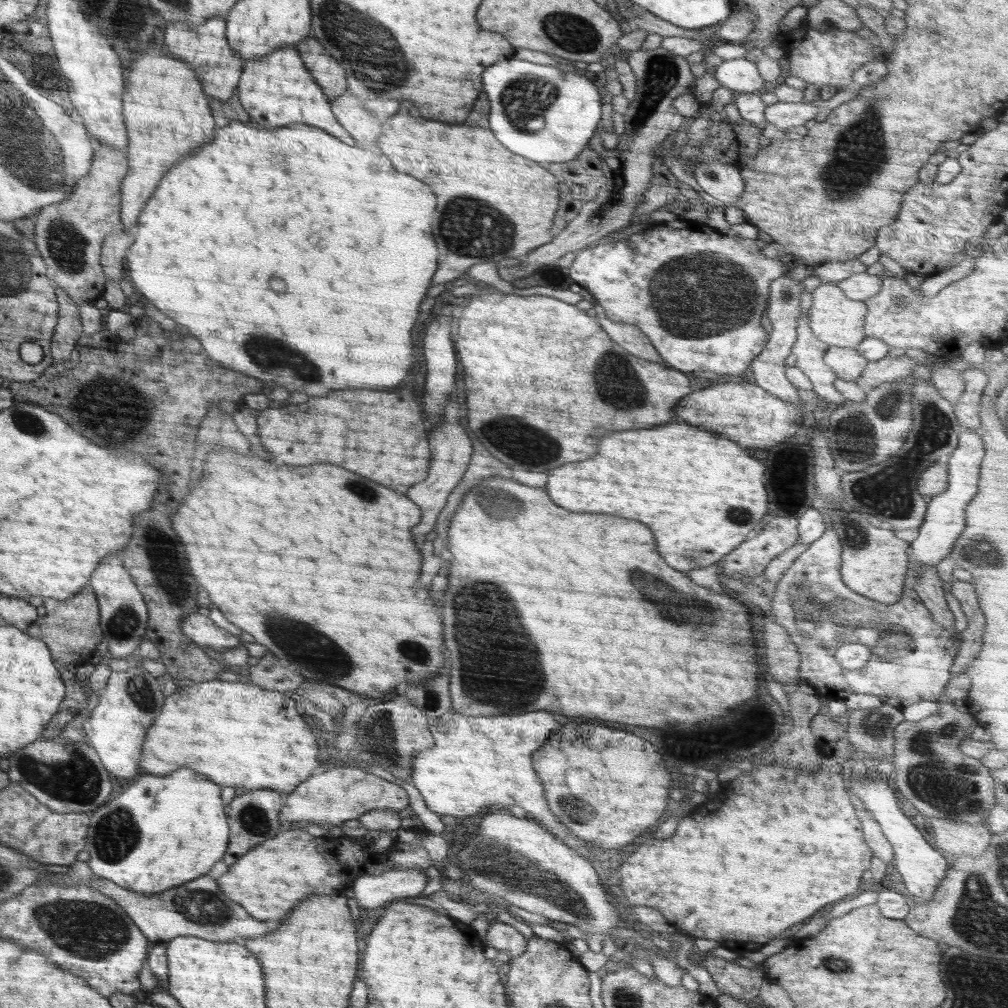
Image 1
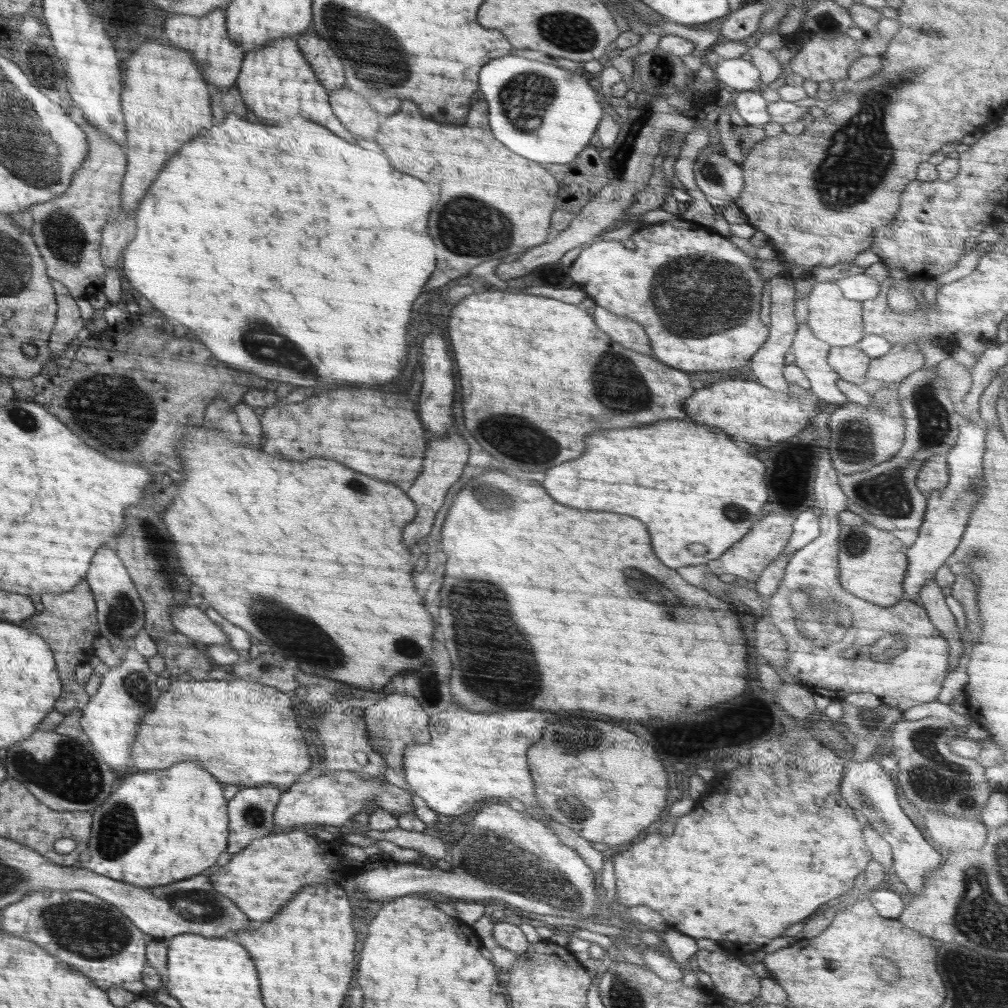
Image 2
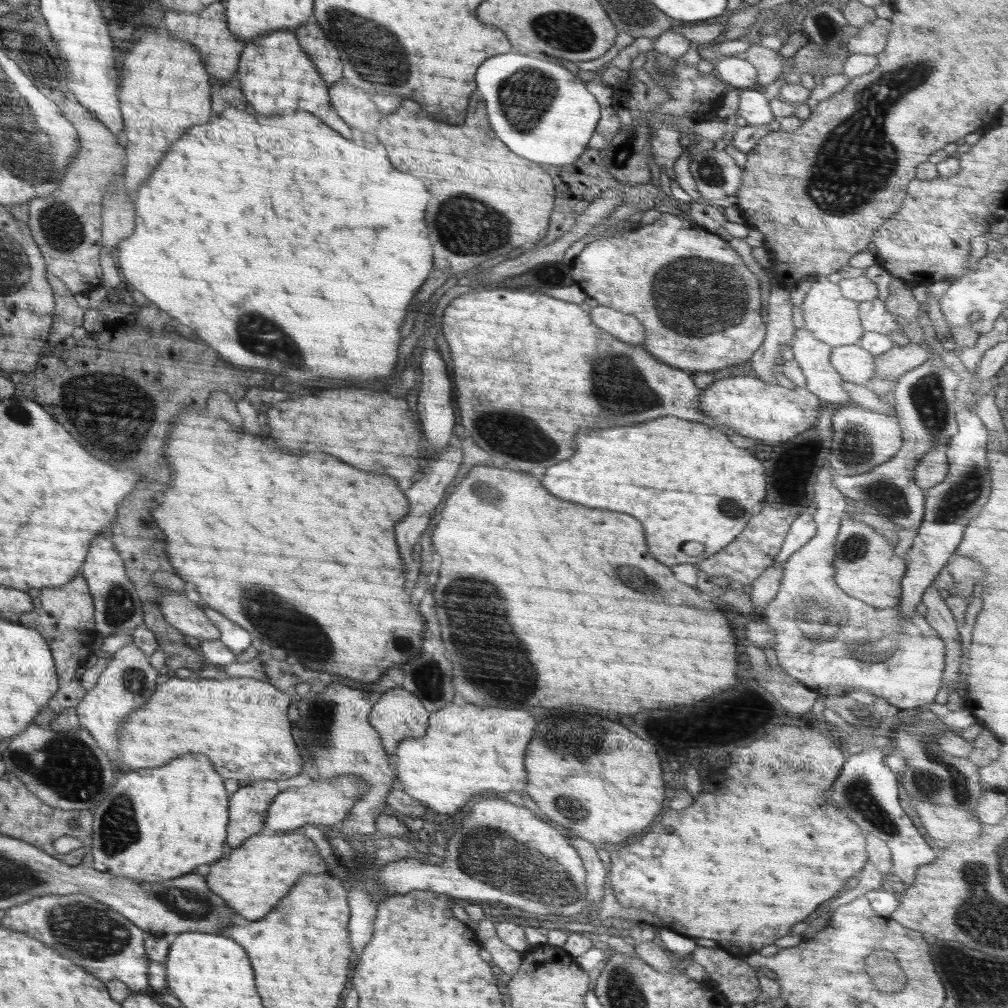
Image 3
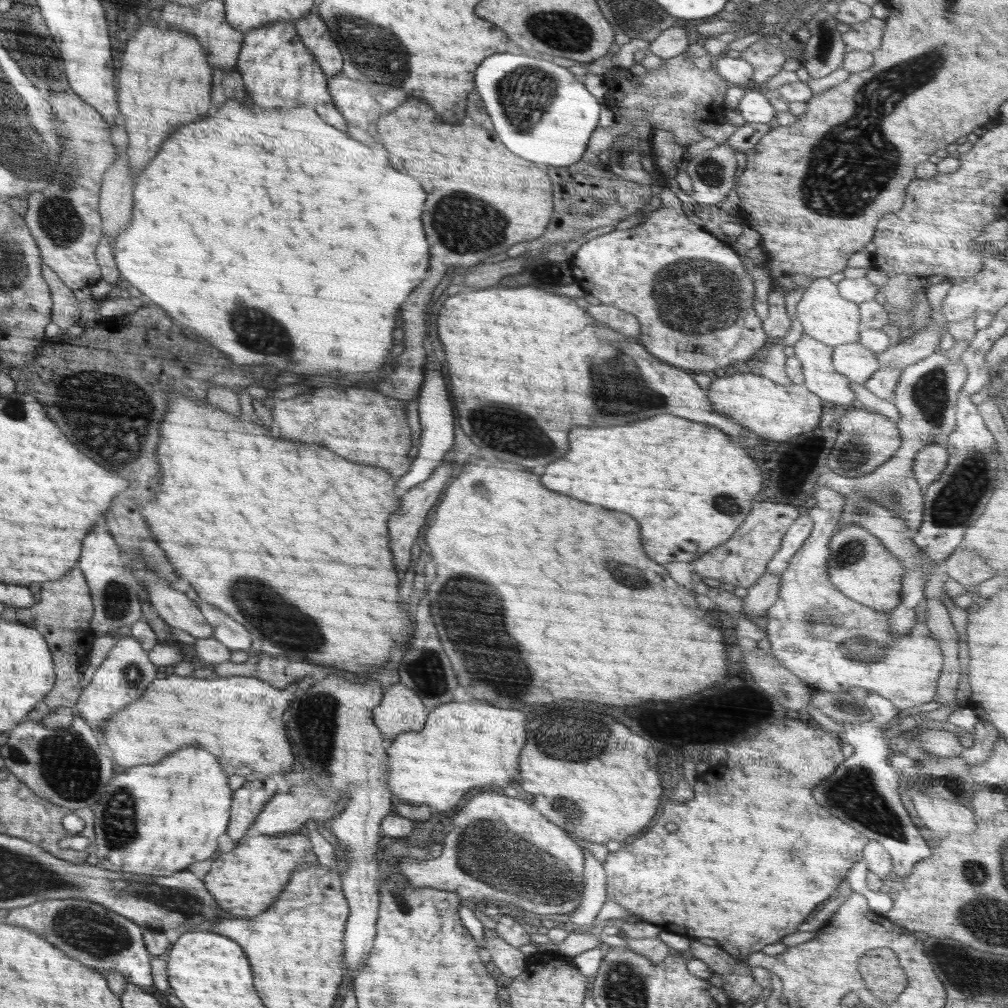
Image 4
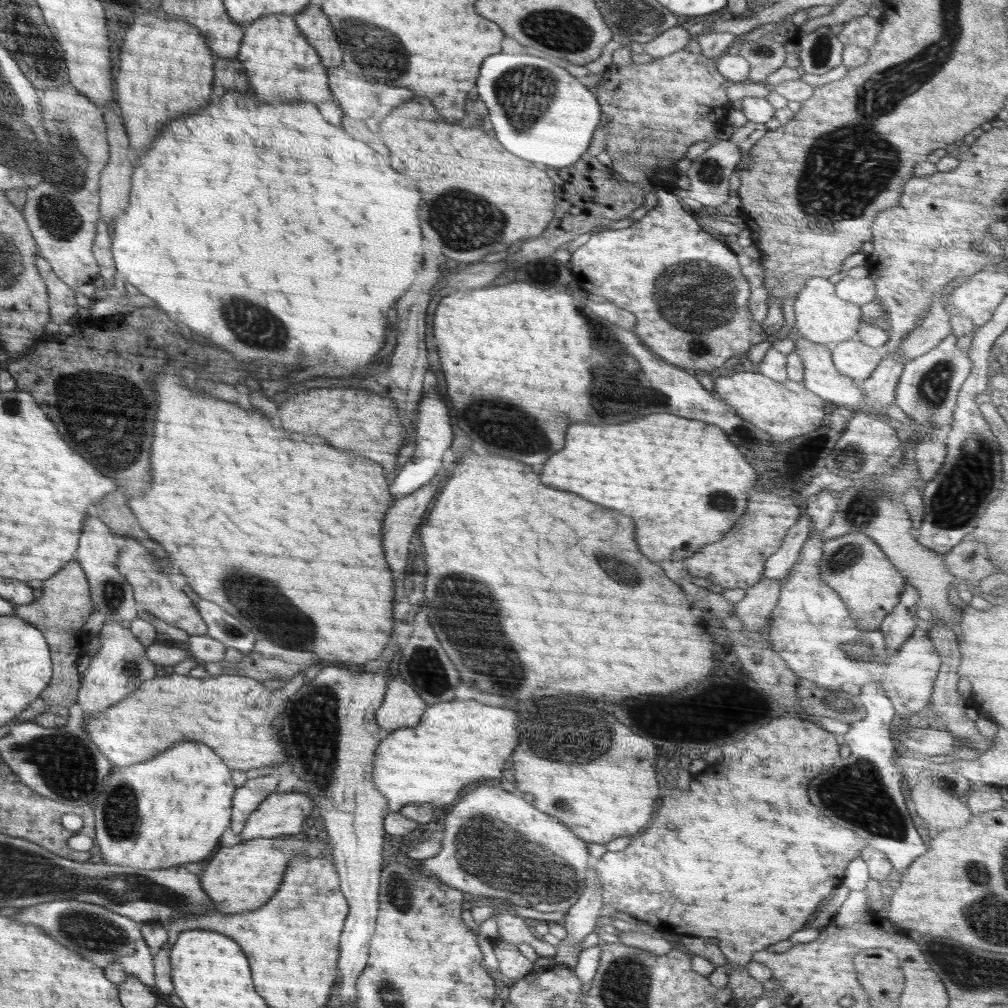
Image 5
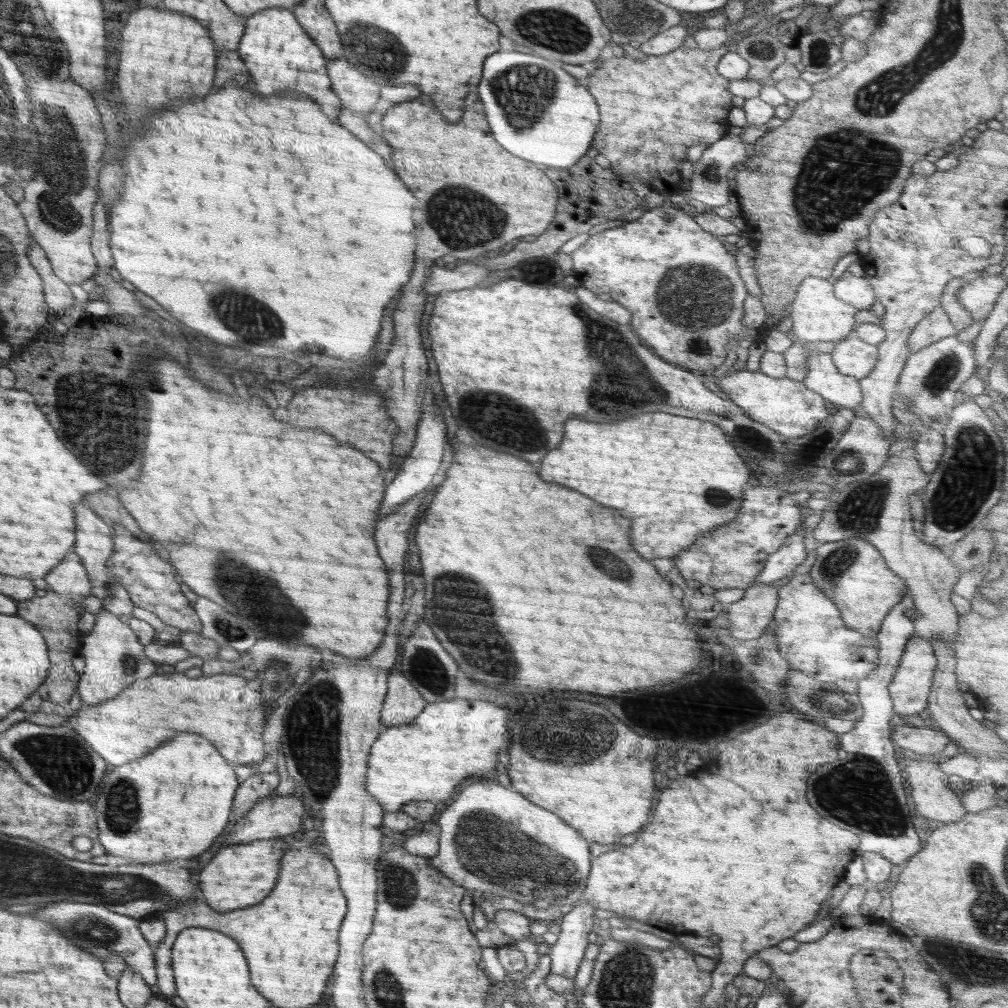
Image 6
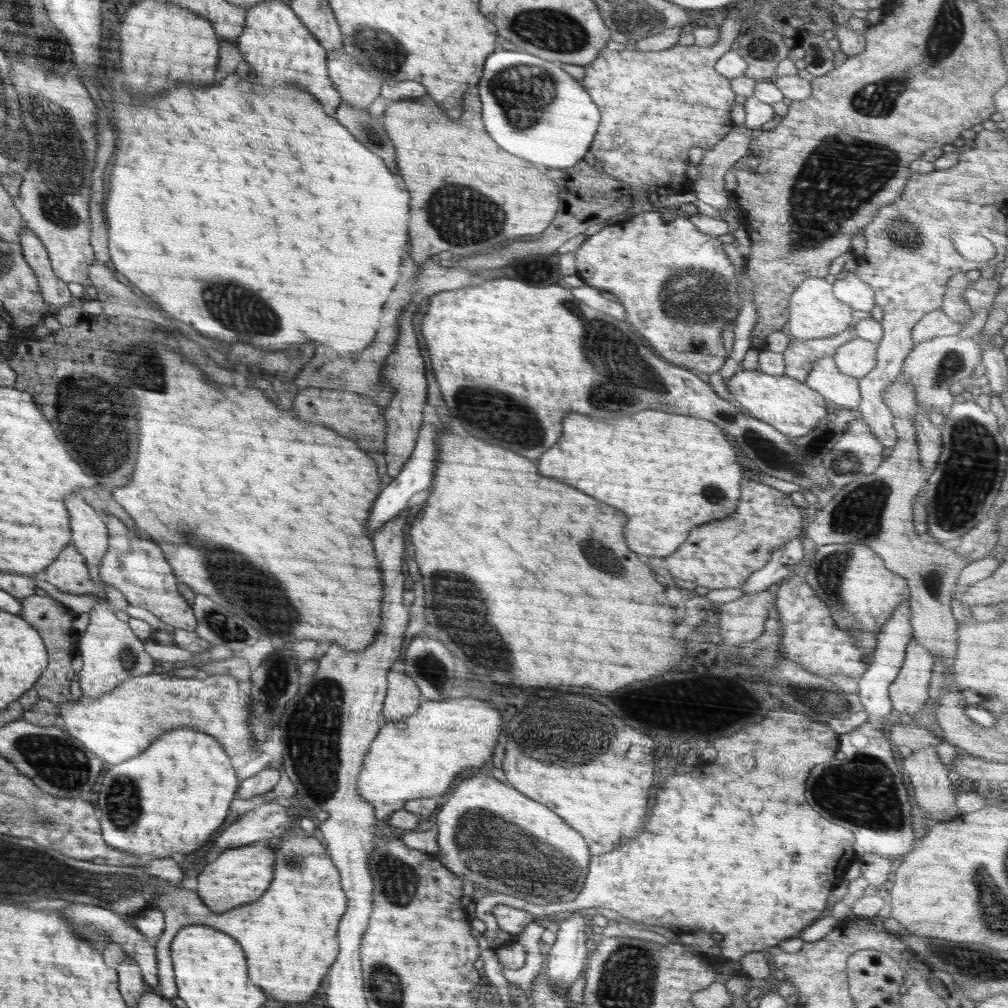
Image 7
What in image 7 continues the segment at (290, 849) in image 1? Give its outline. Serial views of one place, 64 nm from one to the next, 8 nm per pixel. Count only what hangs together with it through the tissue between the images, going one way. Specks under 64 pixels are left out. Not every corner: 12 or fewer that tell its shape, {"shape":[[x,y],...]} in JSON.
{"shape":[[274,844],[221,852],[198,876],[208,910],[256,902],[274,876]]}

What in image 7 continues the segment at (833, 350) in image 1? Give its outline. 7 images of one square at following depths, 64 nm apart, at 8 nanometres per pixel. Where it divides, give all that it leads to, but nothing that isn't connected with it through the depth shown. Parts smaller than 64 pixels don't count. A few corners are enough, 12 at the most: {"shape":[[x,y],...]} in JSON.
{"shape":[[854,337],[836,349],[840,372],[861,379],[876,364],[876,344]]}

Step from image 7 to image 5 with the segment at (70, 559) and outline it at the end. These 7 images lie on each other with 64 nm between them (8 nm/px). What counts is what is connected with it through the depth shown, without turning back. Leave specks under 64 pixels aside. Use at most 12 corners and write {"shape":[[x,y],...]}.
{"shape":[[76,560],[12,615],[54,650],[46,705],[78,702],[93,591]]}

